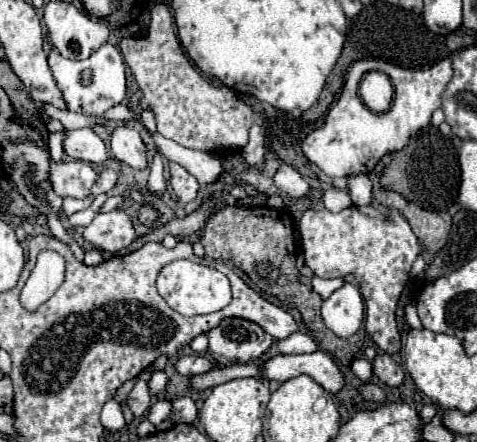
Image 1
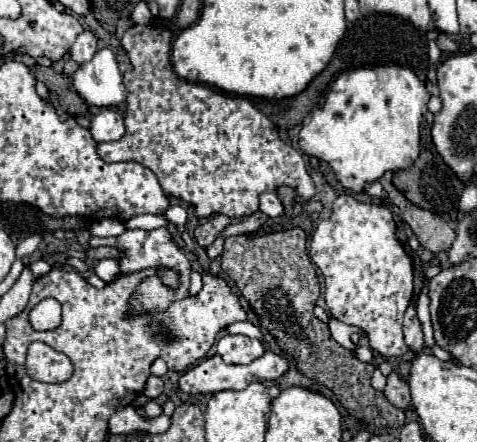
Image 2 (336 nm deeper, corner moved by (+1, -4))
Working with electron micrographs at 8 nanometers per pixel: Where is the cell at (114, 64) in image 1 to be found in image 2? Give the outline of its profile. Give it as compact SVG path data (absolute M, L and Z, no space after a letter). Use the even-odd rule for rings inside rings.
M102 48L96 56L82 64L74 74L70 88L90 106L112 108L124 102L126 90L122 84L122 74L118 62L110 48Z

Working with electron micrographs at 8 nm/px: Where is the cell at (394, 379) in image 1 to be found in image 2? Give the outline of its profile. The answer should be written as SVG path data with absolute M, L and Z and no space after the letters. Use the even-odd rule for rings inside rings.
M394 372L388 376L388 384L384 388L384 394L386 394L388 402L394 404L396 408L406 410L410 406L410 390L408 390L408 384L404 380L400 380L398 374L394 374Z

